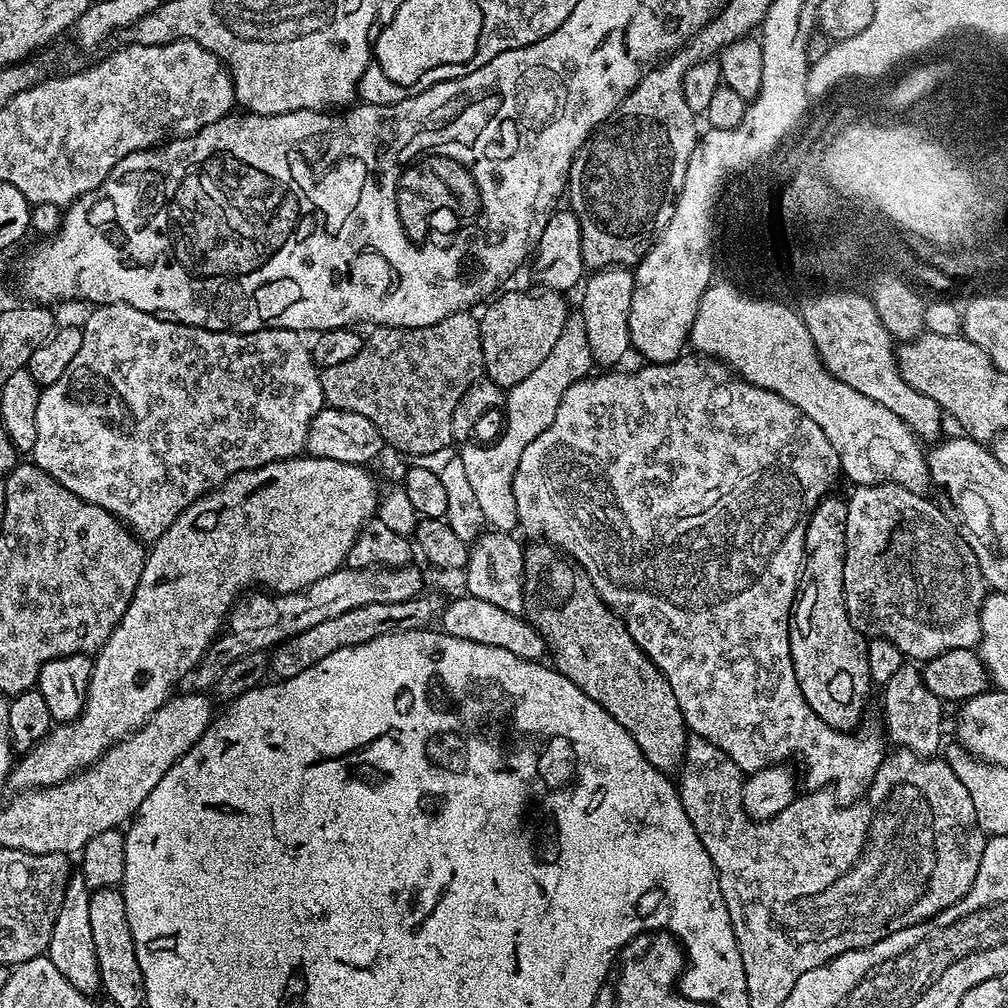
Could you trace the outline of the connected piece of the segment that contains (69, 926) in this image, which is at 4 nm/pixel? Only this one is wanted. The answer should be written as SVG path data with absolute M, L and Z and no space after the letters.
M79 874L71 877L65 891L46 955L50 962L54 962L54 966L58 966L62 978L66 978L74 990L89 998L101 991L98 954L94 954L94 937L90 935L90 889Z

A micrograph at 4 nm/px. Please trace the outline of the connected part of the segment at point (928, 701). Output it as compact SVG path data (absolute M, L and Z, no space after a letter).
M905 662L902 670L895 672L894 678L890 678L890 682L882 685L882 692L884 692L884 724L888 727L888 732L886 731L887 739L891 743L893 740L896 743L893 745L897 749L905 752L913 752L925 758L935 757L942 748L940 739L944 736L945 705L934 694L930 694L930 690L926 690L923 671L915 663Z

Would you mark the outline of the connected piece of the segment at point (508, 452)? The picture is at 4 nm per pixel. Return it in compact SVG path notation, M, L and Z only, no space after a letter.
M569 318L562 326L558 342L554 342L550 354L542 358L538 370L533 370L528 377L522 378L522 382L507 389L502 409L504 433L496 440L496 452L492 448L475 448L477 445L472 442L459 449L458 456L466 469L467 481L474 490L478 510L484 515L484 524L489 529L511 533L512 527L517 527L512 479L518 458L522 458L522 450L530 446L530 442L534 442L534 438L542 434L546 426L550 426L564 391L575 380L581 379L587 373L584 372L587 368L592 367L592 355L586 342L584 322L579 318Z

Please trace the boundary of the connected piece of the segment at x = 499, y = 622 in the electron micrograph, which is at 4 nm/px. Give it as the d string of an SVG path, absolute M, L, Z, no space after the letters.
M461 594L457 600L443 605L438 618L439 627L454 638L466 638L466 642L474 642L482 646L498 646L498 650L510 650L510 654L518 654L518 658L540 662L545 659L546 645L544 639L537 634L535 628L521 615L510 614L510 610L502 610L483 598L474 598Z

